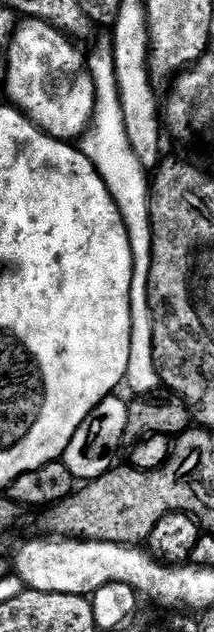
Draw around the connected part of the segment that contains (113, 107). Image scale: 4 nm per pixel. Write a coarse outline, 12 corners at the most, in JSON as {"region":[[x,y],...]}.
{"region":[[112,52],[91,54],[79,148],[119,207],[133,273],[149,277],[151,177],[131,151]]}

